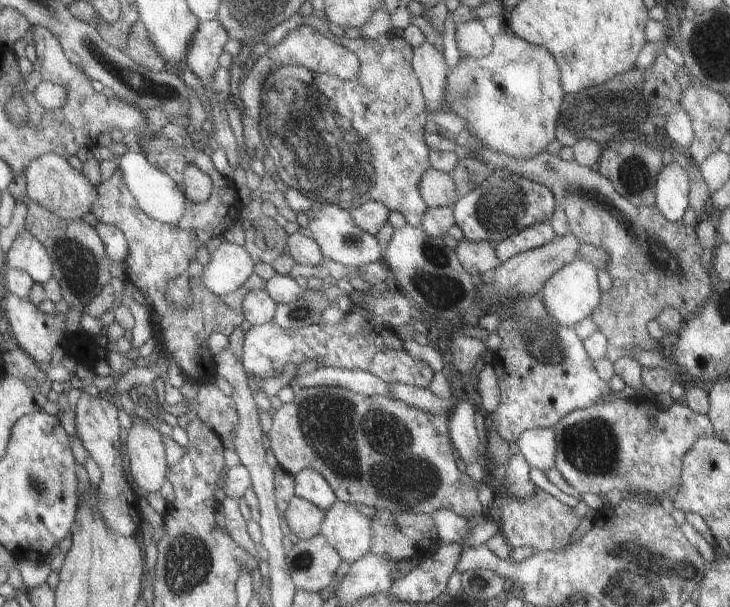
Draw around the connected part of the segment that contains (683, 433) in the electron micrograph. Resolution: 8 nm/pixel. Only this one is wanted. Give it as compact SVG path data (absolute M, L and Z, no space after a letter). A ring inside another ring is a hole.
M612 399L610 402L600 402L571 411L558 420L552 430L556 436L554 466L564 480L580 494L593 493L605 496L611 490L618 490L621 493L648 492L659 500L664 494L668 494L672 501L680 488L678 480L682 469L682 456L690 451L698 436L714 436L710 418L693 412L683 401L677 399L672 406L664 410L658 407L656 401L648 399ZM654 406L657 408L656 414L652 414Z

